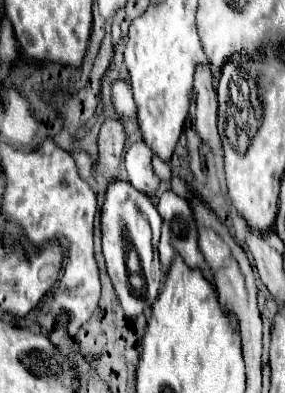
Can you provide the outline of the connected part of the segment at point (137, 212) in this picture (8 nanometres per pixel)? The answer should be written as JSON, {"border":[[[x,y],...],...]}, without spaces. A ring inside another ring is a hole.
{"border":[[[128,181],[110,183],[110,187],[106,189],[104,207],[102,207],[102,249],[104,249],[108,275],[114,283],[114,291],[116,291],[122,307],[124,307],[124,313],[128,317],[148,311],[150,305],[154,303],[154,299],[158,297],[160,285],[164,281],[164,271],[158,261],[158,245],[156,245],[158,237],[160,237],[160,227],[162,227],[162,219],[146,193],[134,189],[132,183],[128,183]],[[128,245],[134,245],[138,251],[138,257],[140,257],[142,275],[146,281],[144,291],[140,291],[140,293],[134,291],[130,285],[130,275],[126,269]]]}

